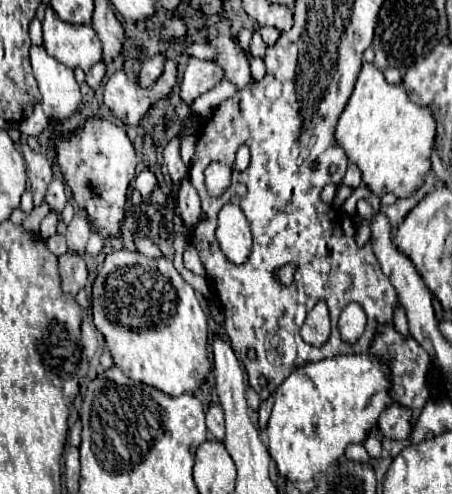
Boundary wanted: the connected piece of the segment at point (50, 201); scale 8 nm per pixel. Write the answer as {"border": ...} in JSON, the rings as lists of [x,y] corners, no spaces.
{"border":[[[52,180],[52,182],[50,182],[44,202],[46,202],[46,204],[50,206],[50,210],[56,212],[56,214],[60,214],[60,212],[64,210],[68,198],[66,198],[66,194],[64,194],[64,184],[62,184],[60,180]]]}

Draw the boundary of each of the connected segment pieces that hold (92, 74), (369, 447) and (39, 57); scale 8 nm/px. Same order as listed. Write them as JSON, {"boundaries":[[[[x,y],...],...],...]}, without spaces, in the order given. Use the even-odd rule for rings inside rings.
{"boundaries":[[[[104,62],[94,64],[94,66],[86,72],[86,82],[88,82],[88,86],[96,90],[96,88],[98,88],[98,84],[102,82],[104,74],[106,74],[106,64],[104,64]]],[[[370,430],[366,434],[366,438],[362,440],[362,446],[366,448],[366,452],[370,454],[370,458],[378,458],[380,452],[382,452],[382,446],[380,446],[380,438],[376,436],[376,430]]],[[[40,46],[30,48],[30,60],[46,116],[54,120],[68,120],[82,100],[74,72],[46,54],[46,50]]]]}

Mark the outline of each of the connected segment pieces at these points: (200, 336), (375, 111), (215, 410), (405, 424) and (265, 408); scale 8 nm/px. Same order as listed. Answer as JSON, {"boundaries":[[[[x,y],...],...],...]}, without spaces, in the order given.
{"boundaries":[[[[116,250],[106,256],[92,284],[92,316],[96,328],[104,334],[114,364],[138,382],[154,386],[170,396],[194,392],[210,372],[208,360],[208,324],[194,288],[178,274],[168,258],[146,258],[140,252]]],[[[364,64],[362,72],[356,80],[354,92],[336,126],[336,140],[346,150],[348,160],[360,166],[364,184],[372,190],[372,194],[384,196],[386,192],[392,192],[398,198],[408,198],[422,186],[424,176],[428,172],[432,172],[430,154],[436,144],[436,120],[434,120],[432,110],[426,106],[414,104],[402,86],[388,84],[384,80],[382,70],[378,70],[372,64]]],[[[210,404],[206,410],[206,426],[212,438],[216,440],[224,440],[224,414],[222,408],[218,404]]],[[[392,404],[392,406],[384,408],[384,412],[380,414],[378,432],[382,434],[382,438],[404,440],[410,436],[410,416],[412,416],[412,412],[408,408]]],[[[272,394],[260,402],[260,408],[258,408],[258,414],[260,414],[260,428],[264,428],[268,424],[268,418],[270,418],[270,412],[272,412]]]]}

